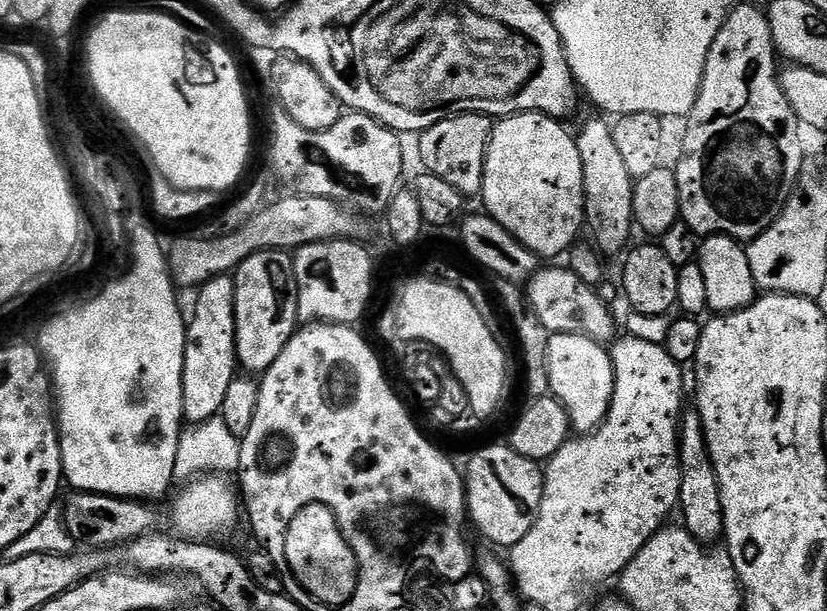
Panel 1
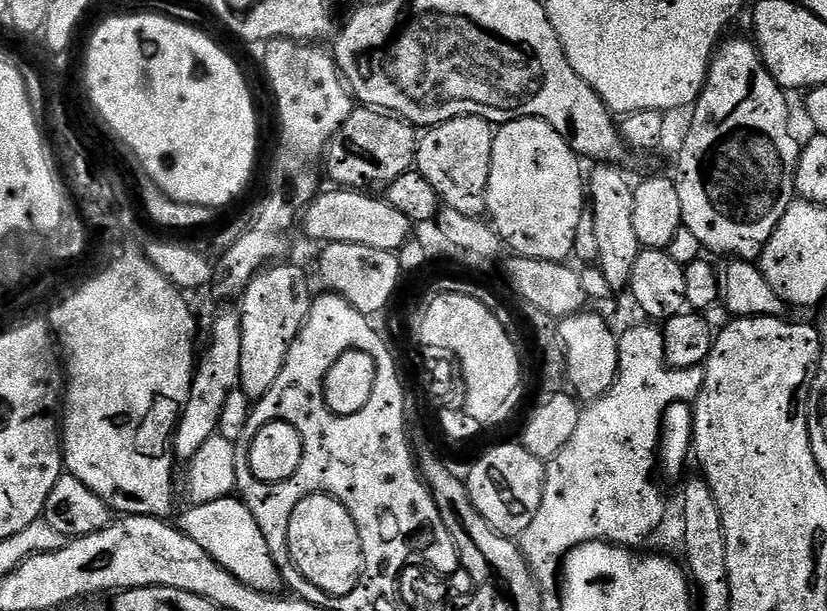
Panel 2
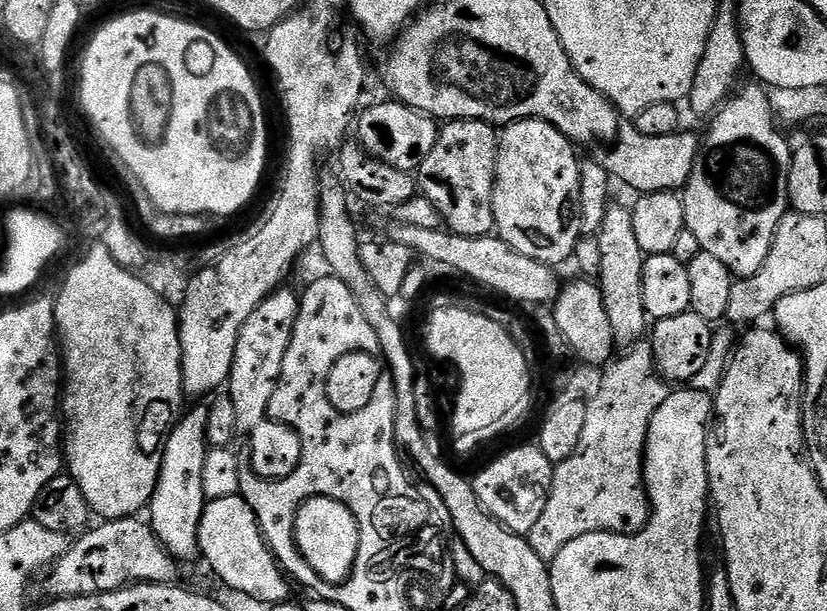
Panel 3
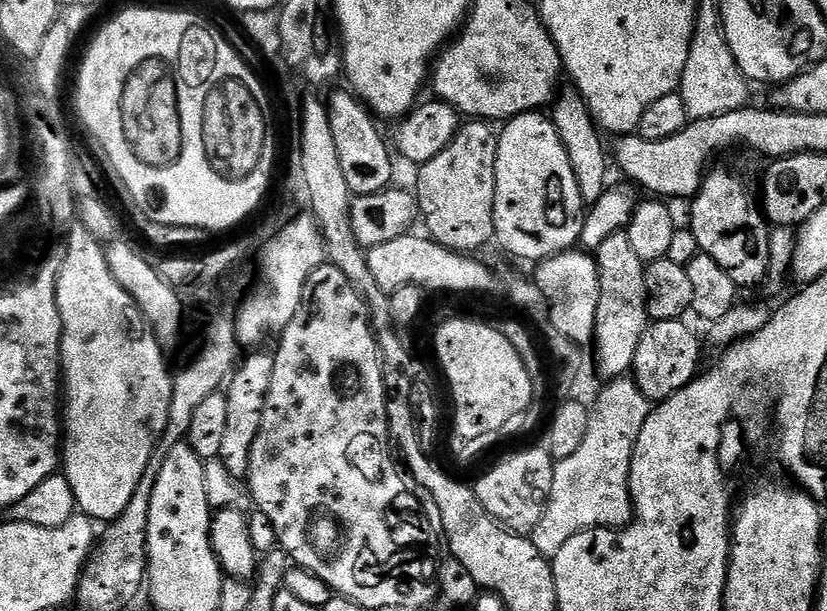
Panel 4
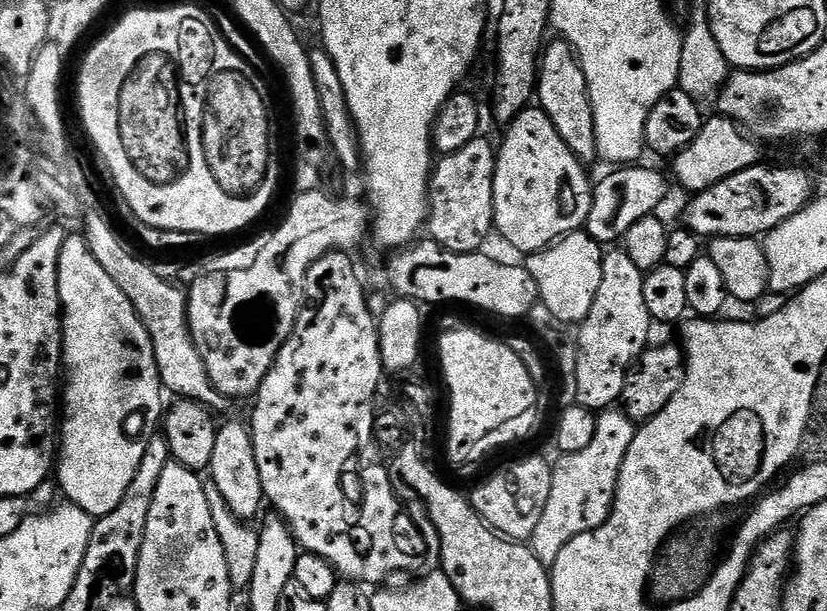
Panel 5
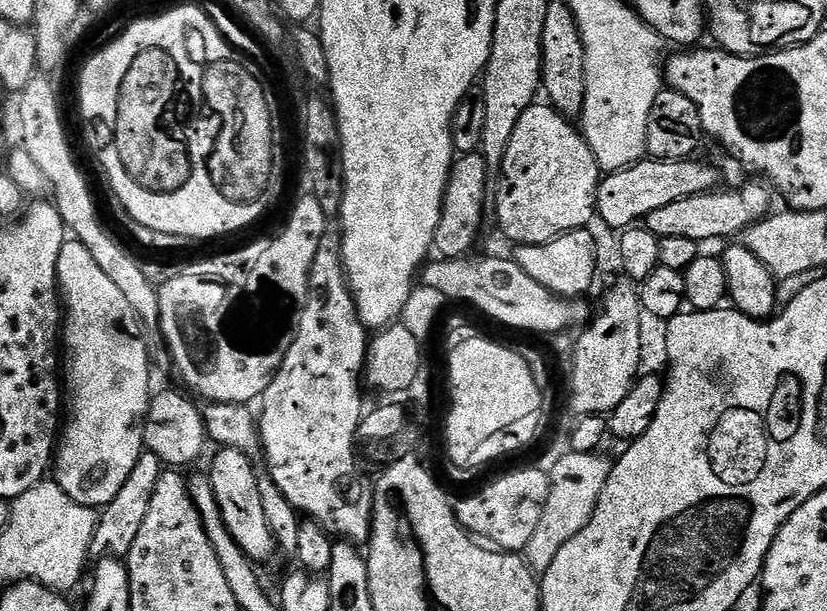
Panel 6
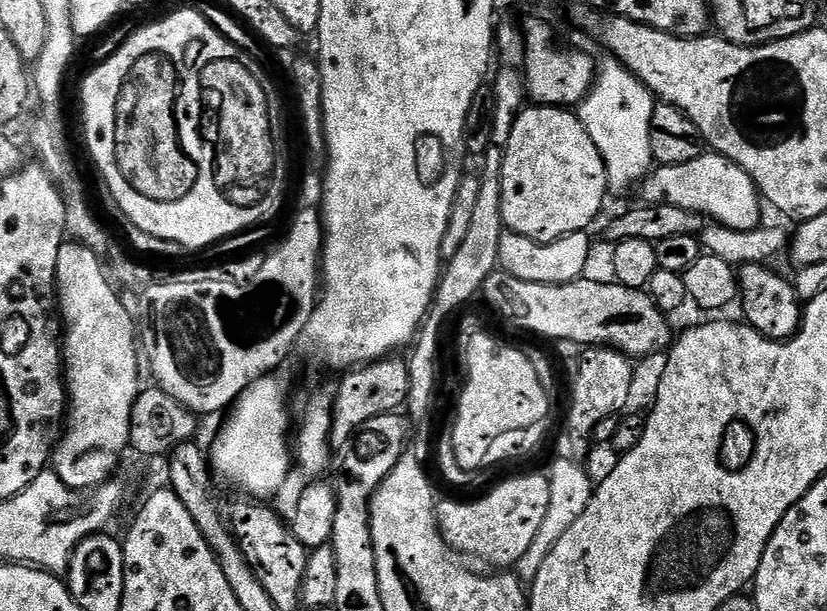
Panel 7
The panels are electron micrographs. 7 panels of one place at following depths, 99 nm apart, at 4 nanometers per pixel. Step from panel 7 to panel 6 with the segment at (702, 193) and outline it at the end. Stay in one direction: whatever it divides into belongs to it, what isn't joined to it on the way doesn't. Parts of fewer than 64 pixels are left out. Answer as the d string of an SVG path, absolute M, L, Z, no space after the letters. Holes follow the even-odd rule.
M645 158L620 172L609 173L597 192L597 215L612 228L623 230L680 198L713 191L719 185L720 174L714 167L698 161L694 158L672 161Z

